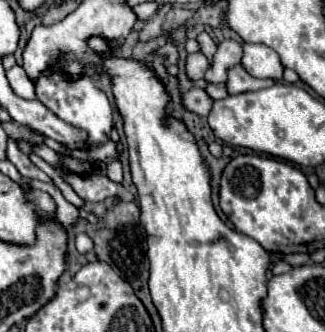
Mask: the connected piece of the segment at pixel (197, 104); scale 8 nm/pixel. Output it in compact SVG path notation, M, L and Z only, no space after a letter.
M193 87L191 91L187 91L183 95L183 101L185 101L187 109L193 111L193 113L197 113L197 115L209 115L209 111L213 107L213 99L201 87Z

